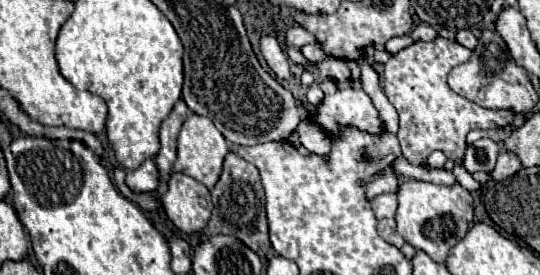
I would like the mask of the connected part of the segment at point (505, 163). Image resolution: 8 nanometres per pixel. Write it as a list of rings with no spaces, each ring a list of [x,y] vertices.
[[[503,151],[503,153],[499,153],[497,165],[495,165],[491,177],[497,179],[497,181],[501,181],[501,179],[505,179],[505,177],[511,177],[511,175],[517,173],[519,169],[521,169],[521,161],[519,161],[519,157],[517,157],[515,153]]]

